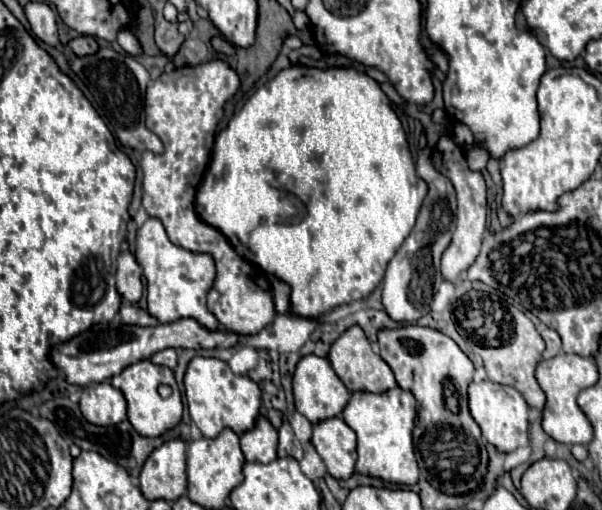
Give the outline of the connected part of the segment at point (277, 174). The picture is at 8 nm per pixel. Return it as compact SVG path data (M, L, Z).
M290 66L290 68L282 70L274 80L264 84L254 96L250 96L250 100L244 104L244 108L238 114L234 114L232 120L228 122L228 126L218 134L218 138L214 142L212 162L202 180L202 186L198 187L194 206L196 214L202 218L202 222L214 226L226 238L236 236L254 254L252 256L254 264L258 264L264 272L274 274L278 280L282 280L290 286L290 312L294 316L318 318L322 314L332 312L336 306L344 306L354 300L364 300L364 298L368 298L368 294L372 294L376 290L376 286L382 282L382 276L384 276L384 270L386 270L390 258L396 254L398 246L402 246L402 242L414 228L414 222L416 222L416 216L420 212L426 192L428 192L426 182L418 180L418 176L416 176L414 160L408 150L408 142L406 142L402 124L400 124L396 112L392 110L390 100L380 90L376 80L372 80L370 76L366 76L354 68L350 68L350 70L348 68L316 70L316 68L306 68L306 66Z

